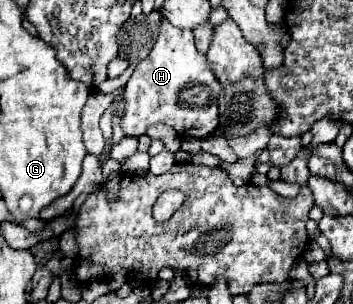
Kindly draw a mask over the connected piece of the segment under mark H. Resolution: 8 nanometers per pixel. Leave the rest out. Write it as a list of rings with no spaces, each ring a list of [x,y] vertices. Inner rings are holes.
[[[164,16],[160,34],[150,54],[140,60],[124,86],[124,112],[120,126],[126,136],[142,136],[154,124],[172,126],[182,138],[206,138],[218,126],[220,84],[212,74],[206,56],[194,46],[192,30],[174,28]]]

